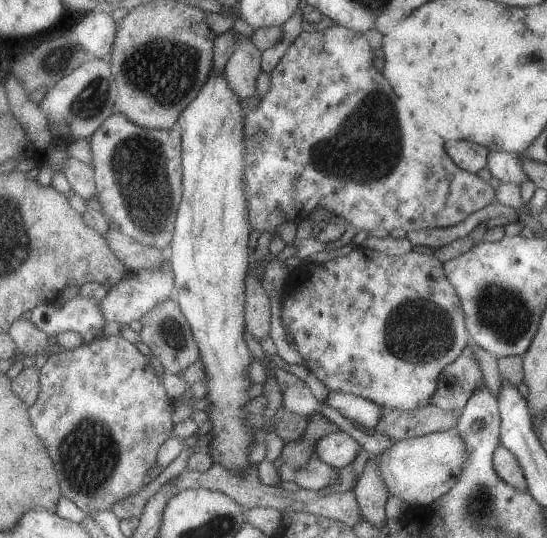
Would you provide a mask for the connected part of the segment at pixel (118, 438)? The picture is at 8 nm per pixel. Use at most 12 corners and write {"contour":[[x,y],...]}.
{"contour":[[119,336],[50,354],[30,407],[86,516],[152,482],[174,430]]}

